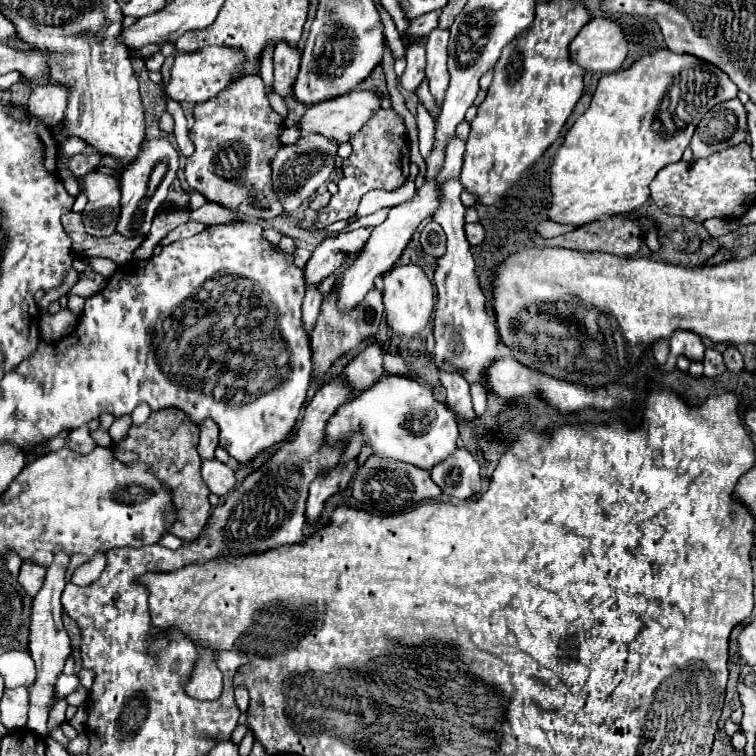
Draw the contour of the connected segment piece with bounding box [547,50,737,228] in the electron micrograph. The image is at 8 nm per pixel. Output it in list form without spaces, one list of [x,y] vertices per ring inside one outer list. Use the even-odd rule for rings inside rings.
[[[657,50],[655,54],[637,60],[627,70],[603,74],[597,84],[597,90],[591,98],[591,106],[569,128],[563,146],[557,150],[557,154],[553,158],[551,180],[549,180],[551,204],[547,210],[549,220],[553,220],[557,224],[573,224],[579,228],[583,224],[599,220],[601,216],[633,212],[649,198],[649,184],[655,178],[655,174],[661,168],[665,168],[667,164],[681,160],[683,150],[689,146],[695,126],[707,114],[707,110],[711,110],[715,104],[725,102],[735,96],[737,96],[737,86],[719,68],[697,60],[695,56],[673,54],[669,50]],[[681,76],[687,76],[687,94],[683,98],[685,104],[681,108],[677,108],[677,106],[671,106],[669,90],[673,84],[679,82]]]

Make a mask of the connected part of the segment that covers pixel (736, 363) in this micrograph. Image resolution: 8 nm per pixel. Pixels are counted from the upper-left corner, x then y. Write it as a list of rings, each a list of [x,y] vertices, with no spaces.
[[[727,348],[723,352],[723,360],[725,360],[727,370],[731,370],[731,372],[741,372],[743,370],[743,356],[739,354],[737,348]]]

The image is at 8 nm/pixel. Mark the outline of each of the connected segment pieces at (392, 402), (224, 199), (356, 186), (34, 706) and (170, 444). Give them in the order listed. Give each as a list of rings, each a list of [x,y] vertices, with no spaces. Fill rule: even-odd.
[[[405,376],[379,378],[377,384],[363,390],[349,404],[343,404],[327,424],[327,442],[337,444],[339,438],[351,438],[353,432],[357,430],[363,432],[365,442],[369,442],[377,454],[399,462],[407,462],[425,470],[431,470],[435,464],[445,462],[457,450],[457,436],[459,436],[459,428],[453,412],[449,412],[449,408],[445,408],[441,402],[433,398],[433,392],[429,386],[423,386]]]
[[[259,76],[229,84],[221,96],[195,106],[195,124],[189,130],[195,152],[185,162],[187,184],[209,202],[241,212],[247,218],[271,220],[279,216],[281,202],[271,190],[271,158],[281,148],[277,136],[283,128],[283,118],[269,106]]]
[[[377,110],[367,124],[363,124],[365,128],[361,128],[355,136],[351,136],[351,156],[347,160],[343,160],[343,178],[337,182],[339,192],[335,196],[331,196],[329,204],[325,208],[319,210],[317,220],[309,226],[311,230],[317,228],[325,228],[327,224],[333,224],[337,220],[353,220],[357,216],[357,206],[359,200],[363,198],[363,194],[367,194],[369,190],[397,190],[399,186],[405,184],[407,180],[407,168],[409,168],[409,158],[407,158],[407,128],[403,118],[395,112],[395,110]]]
[[[55,548],[53,550],[53,562],[49,564],[47,568],[47,576],[45,576],[45,582],[41,586],[41,590],[37,592],[37,596],[33,598],[33,612],[31,612],[31,638],[29,638],[29,654],[35,662],[35,668],[37,668],[37,676],[35,676],[35,682],[27,688],[29,692],[29,720],[27,720],[27,728],[33,730],[35,734],[45,734],[45,726],[47,726],[47,716],[49,716],[49,710],[55,706],[57,698],[55,698],[55,682],[57,682],[57,676],[61,674],[63,670],[63,664],[67,660],[67,656],[71,654],[71,648],[69,648],[69,636],[63,628],[63,620],[61,620],[61,614],[63,614],[63,608],[61,608],[61,592],[67,584],[65,580],[65,574],[67,574],[67,566],[69,566],[69,556],[61,550],[61,548]]]
[[[165,408],[159,412],[151,412],[149,420],[141,426],[131,426],[127,436],[121,442],[115,442],[111,446],[113,456],[121,462],[135,462],[143,460],[155,476],[169,484],[173,488],[173,502],[177,508],[177,520],[173,528],[169,528],[171,534],[175,534],[181,540],[195,540],[203,526],[207,524],[207,518],[211,514],[209,506],[209,488],[201,478],[201,458],[197,454],[197,440],[199,440],[199,428],[195,422],[189,420],[189,416],[177,408]]]

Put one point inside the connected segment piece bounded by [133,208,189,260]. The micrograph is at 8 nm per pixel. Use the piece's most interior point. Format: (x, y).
(163, 223)

